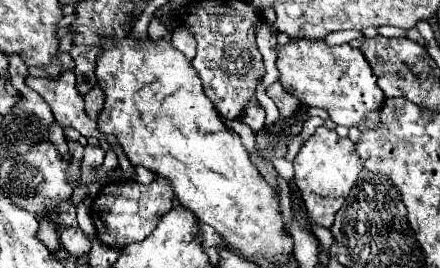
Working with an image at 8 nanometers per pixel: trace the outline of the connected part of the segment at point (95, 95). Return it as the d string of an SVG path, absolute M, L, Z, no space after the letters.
M99 85L91 87L91 91L83 97L85 99L85 111L91 119L97 119L99 111L103 109L103 93L99 91Z

